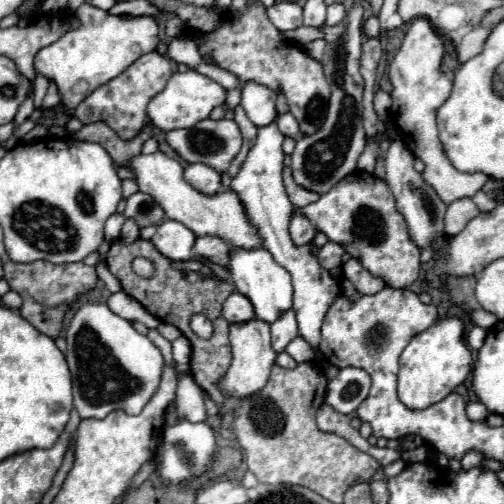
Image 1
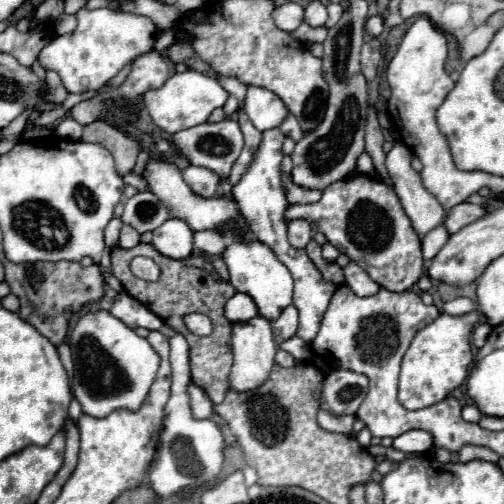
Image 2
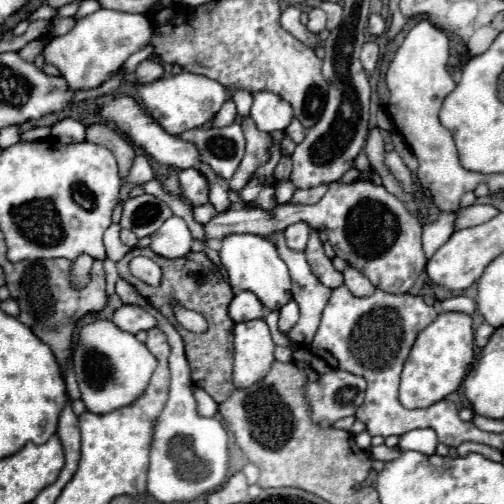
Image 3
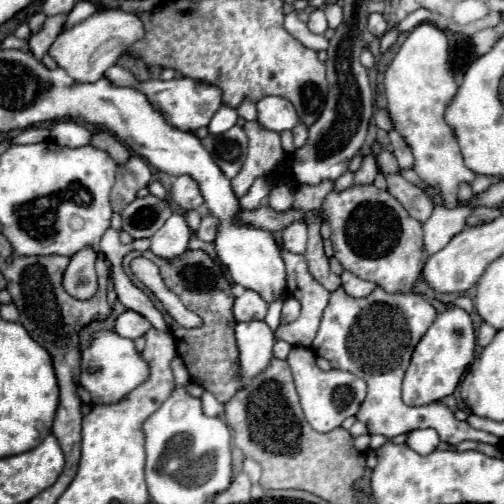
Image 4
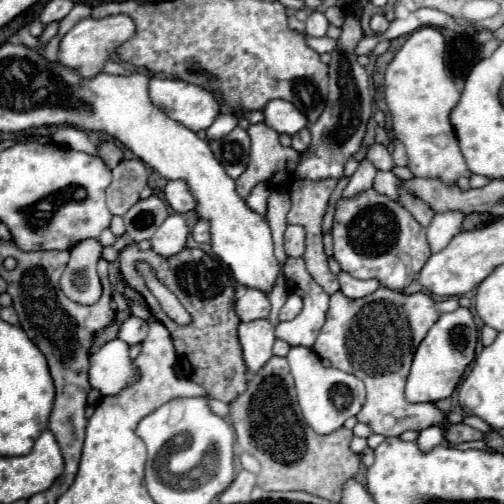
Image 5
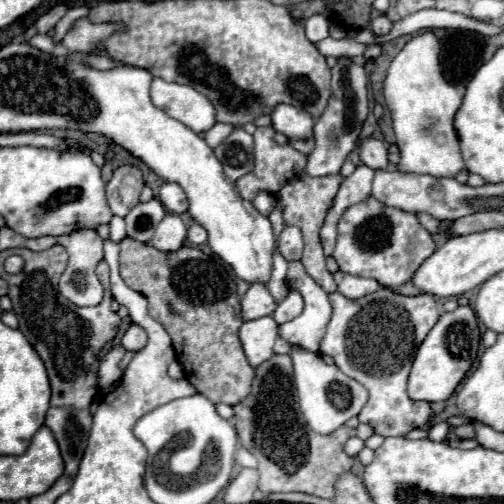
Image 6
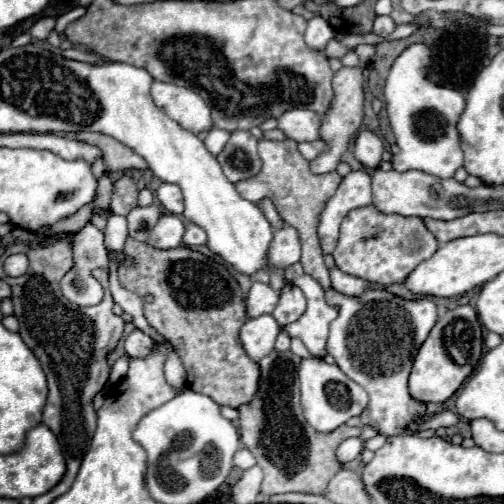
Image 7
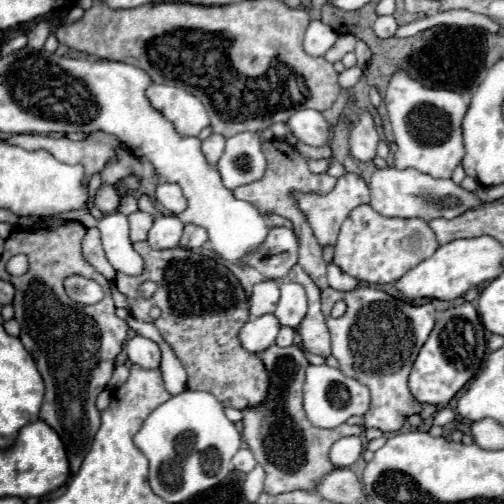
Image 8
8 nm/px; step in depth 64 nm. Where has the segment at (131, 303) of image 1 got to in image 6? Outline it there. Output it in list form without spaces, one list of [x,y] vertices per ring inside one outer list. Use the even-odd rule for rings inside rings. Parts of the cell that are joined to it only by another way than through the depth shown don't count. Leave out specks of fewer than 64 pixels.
[[[130,324],[130,328],[122,336],[122,344],[124,344],[126,350],[138,352],[146,344],[146,332],[144,332],[144,328],[138,326],[138,324]]]

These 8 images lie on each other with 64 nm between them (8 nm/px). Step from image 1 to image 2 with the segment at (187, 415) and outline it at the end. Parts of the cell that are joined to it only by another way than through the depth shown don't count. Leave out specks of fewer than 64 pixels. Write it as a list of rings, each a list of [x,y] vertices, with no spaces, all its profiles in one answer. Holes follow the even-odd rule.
[[[188,384],[186,388],[188,392],[188,398],[190,398],[190,410],[192,410],[192,416],[198,418],[198,420],[204,420],[204,418],[210,418],[212,416],[212,402],[210,398],[206,396],[206,392],[202,388],[198,388],[196,384]]]

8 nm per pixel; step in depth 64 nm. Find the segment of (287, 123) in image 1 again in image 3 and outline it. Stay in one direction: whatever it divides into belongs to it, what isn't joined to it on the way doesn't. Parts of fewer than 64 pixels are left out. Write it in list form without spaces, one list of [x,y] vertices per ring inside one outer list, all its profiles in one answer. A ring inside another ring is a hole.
[[[294,118],[290,124],[288,124],[288,128],[284,130],[296,144],[300,144],[300,140],[304,140],[304,126]]]

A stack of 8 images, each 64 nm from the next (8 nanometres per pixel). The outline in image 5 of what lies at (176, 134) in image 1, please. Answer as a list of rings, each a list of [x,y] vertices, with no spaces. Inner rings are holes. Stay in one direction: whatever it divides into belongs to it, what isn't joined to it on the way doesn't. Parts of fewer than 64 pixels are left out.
[[[236,126],[230,134],[226,134],[220,140],[210,140],[210,150],[214,152],[216,160],[222,164],[222,168],[226,170],[226,174],[230,178],[238,178],[246,164],[248,164],[248,148],[250,148],[250,140],[246,130],[242,130],[240,126]]]

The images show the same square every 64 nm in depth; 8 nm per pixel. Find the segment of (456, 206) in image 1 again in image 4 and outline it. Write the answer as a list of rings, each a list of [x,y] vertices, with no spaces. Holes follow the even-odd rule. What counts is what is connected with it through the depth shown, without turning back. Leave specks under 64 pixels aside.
[[[478,206],[472,210],[472,214],[468,216],[466,224],[468,226],[478,226],[478,224],[486,224],[486,222],[492,222],[494,218],[498,218],[502,214],[500,208],[488,208],[488,206]]]

